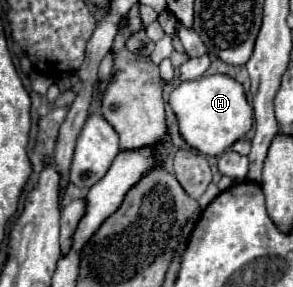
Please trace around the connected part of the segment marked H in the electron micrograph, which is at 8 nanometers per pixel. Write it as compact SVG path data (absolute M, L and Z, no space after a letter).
M203 75L177 85L169 95L181 137L203 155L221 155L253 125L253 109L245 99L241 83L229 75Z

